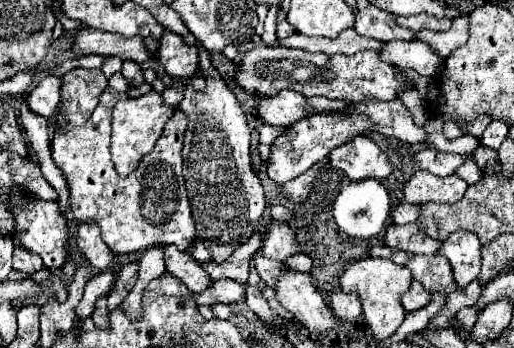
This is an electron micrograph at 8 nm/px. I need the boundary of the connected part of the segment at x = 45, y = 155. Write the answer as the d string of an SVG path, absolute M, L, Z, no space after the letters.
M21 101L21 109L19 111L21 111L23 131L27 133L27 141L29 141L31 149L37 155L37 161L39 161L41 171L43 171L45 179L57 191L57 195L59 195L57 203L61 207L67 207L67 201L69 201L69 185L67 185L63 173L57 169L57 165L51 159L51 149L49 149L49 121L47 119L41 119L41 117L37 117L37 113L29 111L27 101Z

